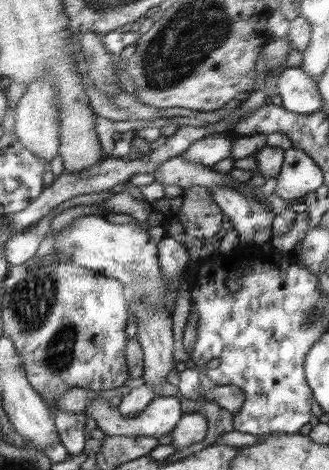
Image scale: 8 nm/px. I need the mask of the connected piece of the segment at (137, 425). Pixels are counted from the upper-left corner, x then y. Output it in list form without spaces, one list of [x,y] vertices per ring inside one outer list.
[[[155,397],[155,400],[144,409],[143,412],[134,416],[122,416],[118,407],[109,405],[107,399],[95,399],[91,405],[86,407],[86,416],[92,417],[97,424],[97,436],[101,435],[125,435],[125,437],[145,437],[159,438],[162,435],[172,433],[177,422],[183,417],[184,409],[178,397]]]

